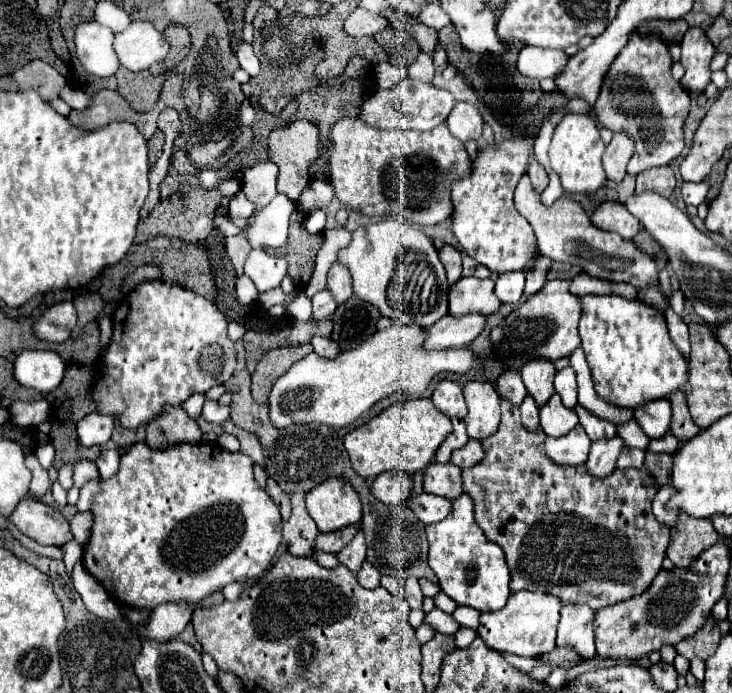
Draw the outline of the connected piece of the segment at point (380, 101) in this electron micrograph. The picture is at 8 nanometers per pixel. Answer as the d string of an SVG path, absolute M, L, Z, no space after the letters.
M403 78L397 86L389 90L377 90L361 110L361 120L367 126L379 128L379 130L391 130L391 128L401 128L401 130L431 130L439 124L443 124L455 106L455 98L449 90L437 88L433 84L425 84L419 80Z

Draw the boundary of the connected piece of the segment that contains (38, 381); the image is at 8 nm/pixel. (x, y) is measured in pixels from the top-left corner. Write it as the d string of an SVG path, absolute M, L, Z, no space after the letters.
M23 350L15 362L17 382L41 390L55 390L65 374L65 360L51 350Z

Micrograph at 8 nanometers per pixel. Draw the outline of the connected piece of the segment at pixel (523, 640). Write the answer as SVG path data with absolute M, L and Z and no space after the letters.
M519 590L509 596L507 604L501 610L481 614L477 634L487 644L487 648L497 650L501 654L513 654L513 656L545 654L551 652L551 648L555 648L559 610L561 604L555 596Z

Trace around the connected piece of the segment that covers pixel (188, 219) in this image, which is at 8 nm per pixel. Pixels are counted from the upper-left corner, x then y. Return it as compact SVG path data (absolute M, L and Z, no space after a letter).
M183 186L183 188L179 188L179 192L171 200L161 200L147 218L139 220L135 244L147 242L147 240L157 238L157 236L179 238L185 242L205 240L213 230L213 218L227 214L227 204L229 204L229 198L221 198L219 190Z

